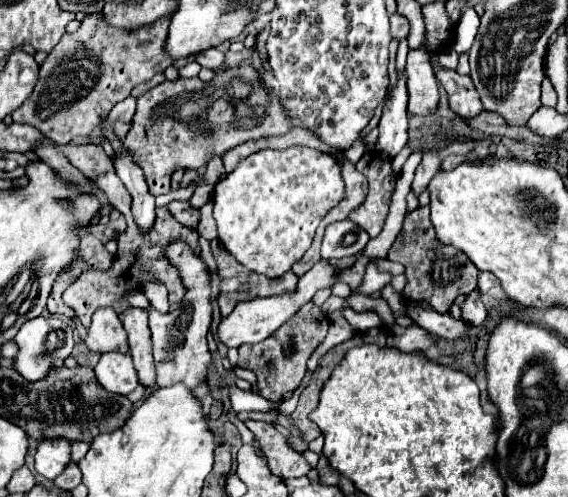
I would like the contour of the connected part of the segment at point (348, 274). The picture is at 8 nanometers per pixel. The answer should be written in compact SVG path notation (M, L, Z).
M359 255L353 267L347 267L347 269L343 269L343 271L337 271L337 281L345 281L349 287L359 285L359 281L363 279L363 271L365 271L367 261L369 261L367 257Z

